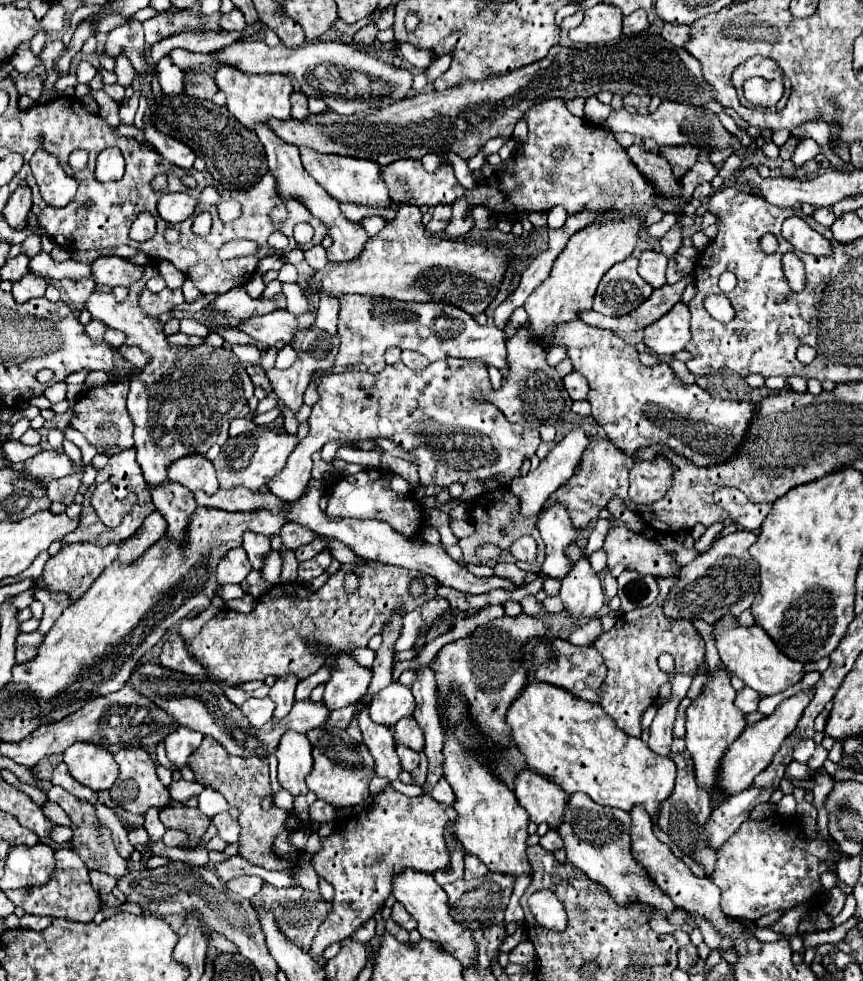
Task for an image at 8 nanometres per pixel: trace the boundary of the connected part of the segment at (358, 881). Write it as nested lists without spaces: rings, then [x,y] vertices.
[[[387,785],[377,795],[371,811],[347,819],[347,825],[339,827],[327,839],[321,839],[323,849],[313,855],[313,867],[335,887],[335,897],[331,913],[313,939],[309,951],[313,961],[323,957],[327,945],[353,935],[357,927],[369,921],[369,917],[383,907],[391,893],[391,879],[403,867],[435,873],[449,865],[443,831],[455,821],[455,817],[457,813],[453,807],[441,805],[429,795],[407,797]]]

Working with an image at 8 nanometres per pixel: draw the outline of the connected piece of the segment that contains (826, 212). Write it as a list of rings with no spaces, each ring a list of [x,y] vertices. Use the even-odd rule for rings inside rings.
[[[815,209],[813,219],[815,219],[817,223],[825,225],[825,227],[831,227],[831,225],[833,225],[833,221],[835,221],[835,215],[833,215],[833,211],[831,211],[831,209]]]

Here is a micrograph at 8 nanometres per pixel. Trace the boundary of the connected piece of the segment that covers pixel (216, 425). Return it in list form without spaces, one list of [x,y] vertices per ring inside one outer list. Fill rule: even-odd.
[[[148,264],[142,279],[129,287],[129,297],[123,303],[117,303],[111,293],[91,293],[87,301],[87,311],[93,319],[125,333],[123,345],[137,345],[143,353],[151,355],[149,365],[145,365],[141,373],[133,373],[133,377],[129,377],[131,389],[127,395],[127,409],[135,423],[137,463],[141,465],[145,481],[151,489],[167,481],[167,469],[173,461],[189,453],[205,455],[209,447],[217,443],[221,423],[235,419],[255,391],[253,381],[245,373],[245,365],[237,359],[229,345],[221,349],[211,345],[169,345],[163,333],[163,323],[143,315],[137,293],[157,274],[157,267]]]

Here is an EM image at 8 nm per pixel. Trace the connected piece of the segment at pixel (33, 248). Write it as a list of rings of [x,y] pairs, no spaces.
[[[33,233],[33,235],[29,235],[23,243],[21,243],[21,251],[25,251],[25,255],[31,259],[33,255],[37,255],[37,253],[41,253],[43,249],[41,249],[41,235],[37,235],[37,233]]]

